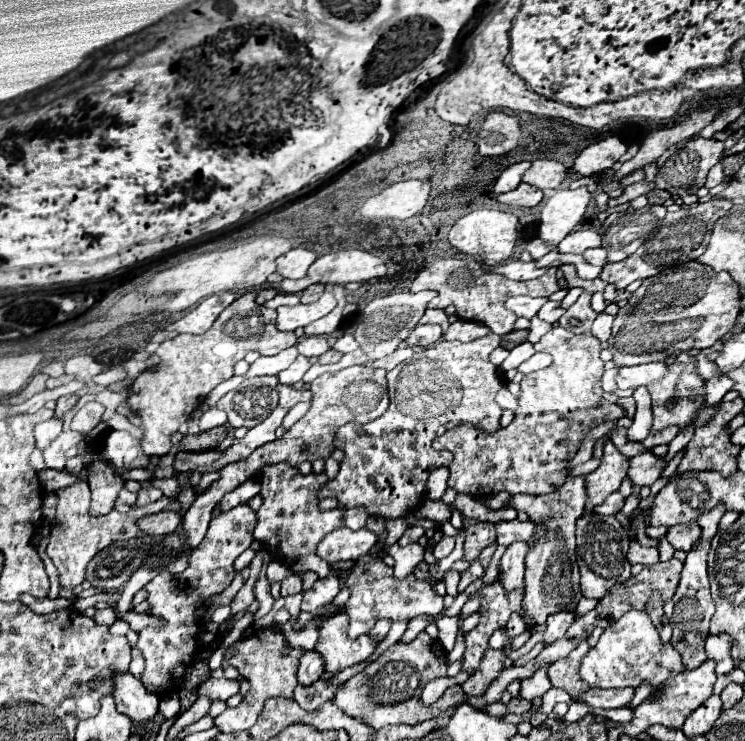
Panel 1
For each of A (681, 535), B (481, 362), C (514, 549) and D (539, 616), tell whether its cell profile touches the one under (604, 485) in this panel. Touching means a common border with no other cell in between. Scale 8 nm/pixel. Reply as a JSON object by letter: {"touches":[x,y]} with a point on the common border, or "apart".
{"A":"apart","B":"apart","C":"apart","D":{"touches":[585,493]}}

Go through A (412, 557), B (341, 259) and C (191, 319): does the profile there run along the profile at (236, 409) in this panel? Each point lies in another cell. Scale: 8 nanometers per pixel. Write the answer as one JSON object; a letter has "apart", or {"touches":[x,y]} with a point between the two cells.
{"A":"apart","B":"apart","C":"apart"}

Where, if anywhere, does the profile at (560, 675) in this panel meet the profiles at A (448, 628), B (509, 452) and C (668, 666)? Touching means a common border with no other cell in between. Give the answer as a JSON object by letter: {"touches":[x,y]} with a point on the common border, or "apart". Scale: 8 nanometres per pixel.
{"A":"apart","B":"apart","C":{"touches":[578,669]}}

